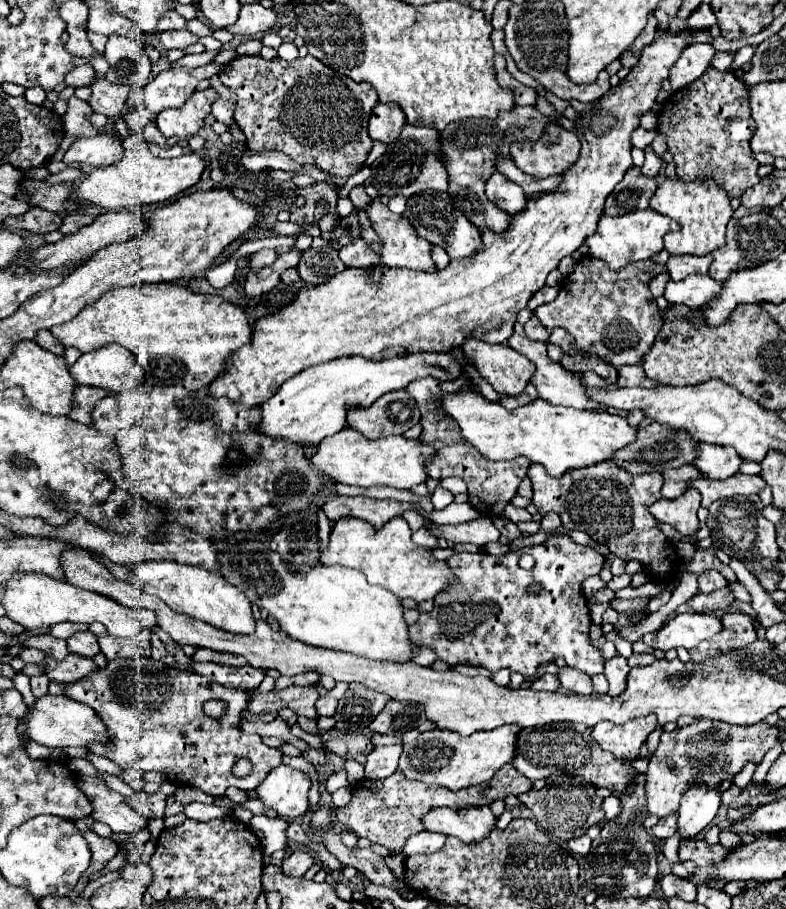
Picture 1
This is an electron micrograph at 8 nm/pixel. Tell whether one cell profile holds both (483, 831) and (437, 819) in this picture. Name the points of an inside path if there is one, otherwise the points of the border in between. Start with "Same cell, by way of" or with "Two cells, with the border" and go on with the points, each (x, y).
Same cell, by way of (460, 827)

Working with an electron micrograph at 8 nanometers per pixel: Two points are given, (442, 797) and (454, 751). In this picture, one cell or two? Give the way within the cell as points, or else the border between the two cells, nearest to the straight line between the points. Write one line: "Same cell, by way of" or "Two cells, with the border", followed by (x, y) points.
Two cells, with the border (398, 769), (409, 779), (445, 786), (448, 790), (457, 792), (462, 788), (488, 783), (496, 775), (496, 772), (500, 771), (500, 768), (512, 763)

